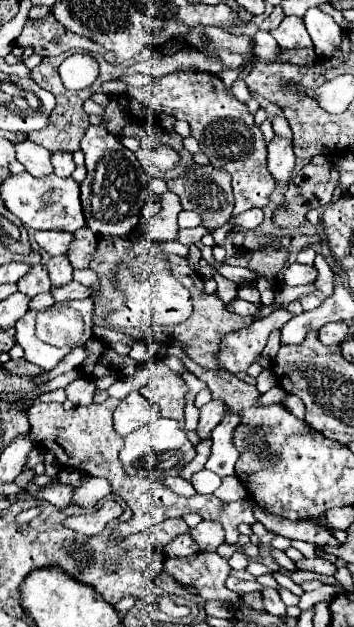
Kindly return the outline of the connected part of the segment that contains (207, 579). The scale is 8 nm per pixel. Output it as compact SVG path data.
M196 553L180 559L166 559L162 571L174 577L178 583L194 585L200 591L204 601L218 599L228 605L234 605L240 597L224 587L224 581L230 573L228 559L222 559L216 553Z

